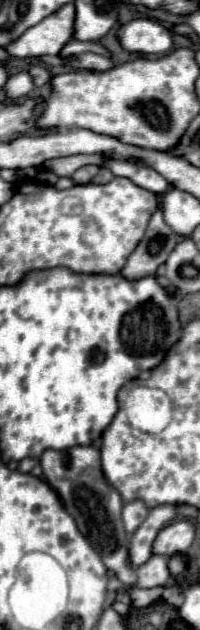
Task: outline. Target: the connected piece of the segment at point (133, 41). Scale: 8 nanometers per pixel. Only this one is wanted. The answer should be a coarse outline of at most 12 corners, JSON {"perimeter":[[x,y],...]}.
{"perimeter":[[135,19],[119,29],[131,53],[163,55],[173,33],[155,19]]}

